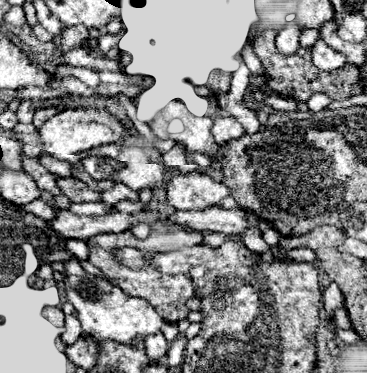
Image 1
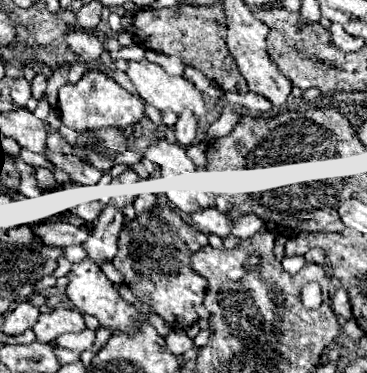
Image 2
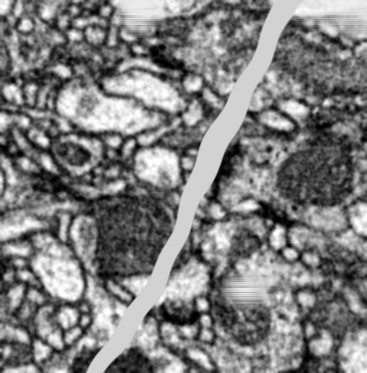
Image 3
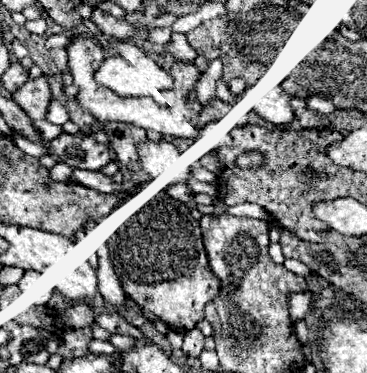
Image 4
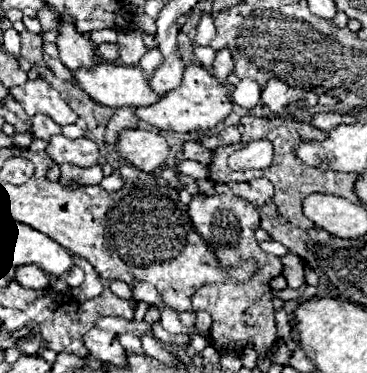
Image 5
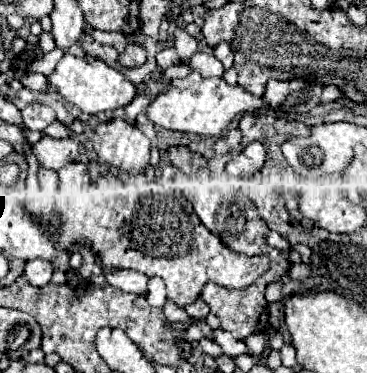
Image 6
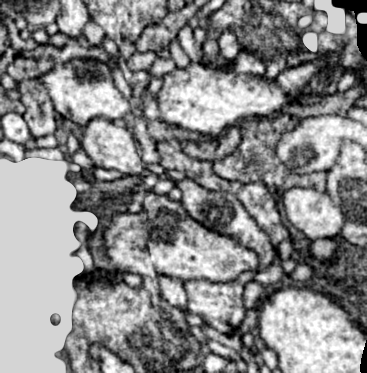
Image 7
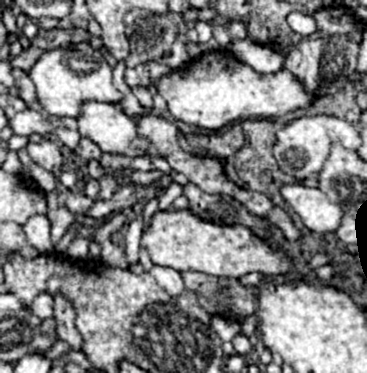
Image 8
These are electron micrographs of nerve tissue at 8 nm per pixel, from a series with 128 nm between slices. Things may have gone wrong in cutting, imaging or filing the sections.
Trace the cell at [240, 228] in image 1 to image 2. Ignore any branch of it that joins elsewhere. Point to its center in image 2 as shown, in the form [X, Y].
[211, 220]

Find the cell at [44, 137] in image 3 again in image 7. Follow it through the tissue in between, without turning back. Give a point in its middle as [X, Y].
[40, 117]

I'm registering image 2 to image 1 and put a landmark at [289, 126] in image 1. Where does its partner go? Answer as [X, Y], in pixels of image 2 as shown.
[294, 110]

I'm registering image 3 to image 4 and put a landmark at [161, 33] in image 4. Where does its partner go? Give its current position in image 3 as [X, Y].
[161, 49]

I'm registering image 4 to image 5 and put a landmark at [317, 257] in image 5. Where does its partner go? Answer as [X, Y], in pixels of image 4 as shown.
[326, 266]

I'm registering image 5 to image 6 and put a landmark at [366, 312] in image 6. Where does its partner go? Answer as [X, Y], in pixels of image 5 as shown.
[365, 311]

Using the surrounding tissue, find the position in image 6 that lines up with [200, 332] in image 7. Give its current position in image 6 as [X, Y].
[214, 334]

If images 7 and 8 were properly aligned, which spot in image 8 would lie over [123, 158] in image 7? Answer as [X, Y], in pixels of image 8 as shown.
[128, 145]

